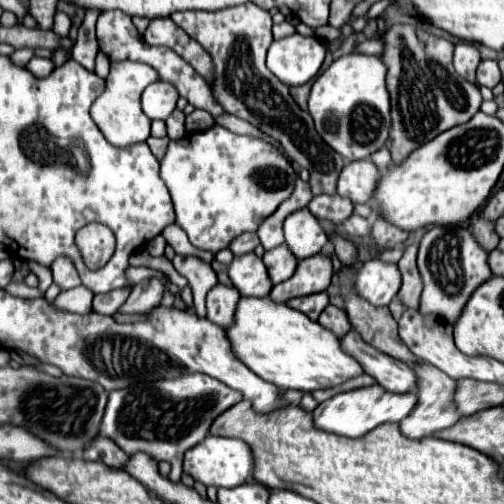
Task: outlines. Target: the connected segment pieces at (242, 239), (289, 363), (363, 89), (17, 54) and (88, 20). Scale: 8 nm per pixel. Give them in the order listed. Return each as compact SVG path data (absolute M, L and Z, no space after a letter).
M244 233L244 235L238 235L232 243L230 243L230 251L238 257L238 255L244 255L244 253L250 253L254 251L254 247L260 243L258 235L256 233Z
M242 297L236 307L236 323L226 329L226 335L234 355L264 381L280 389L328 389L364 375L360 363L342 349L338 335L300 311L274 303L270 297Z
M342 55L312 85L308 109L320 137L346 161L368 159L378 151L390 129L390 99L386 91L386 67L378 57Z
M24 47L24 49L16 49L10 59L12 59L16 65L28 65L28 61L30 61L32 57L34 57L34 49L32 49L32 47Z
M88 9L86 17L78 29L78 39L72 49L72 59L78 61L88 71L94 71L94 61L98 55L98 41L94 35L94 19L100 15L100 9Z

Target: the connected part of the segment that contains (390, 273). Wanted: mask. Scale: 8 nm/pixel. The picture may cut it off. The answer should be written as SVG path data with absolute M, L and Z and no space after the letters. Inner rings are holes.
M378 259L366 261L354 273L354 293L376 307L386 307L394 299L402 285L400 271L394 263L382 263Z

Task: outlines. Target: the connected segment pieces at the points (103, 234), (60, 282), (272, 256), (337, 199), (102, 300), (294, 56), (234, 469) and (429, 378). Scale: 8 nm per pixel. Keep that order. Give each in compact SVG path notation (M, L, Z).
M92 223L82 227L76 233L76 245L84 257L84 263L90 269L98 269L102 265L106 265L106 261L112 257L114 253L114 235L108 227Z
M58 257L54 259L54 263L50 265L52 269L52 277L54 277L54 283L62 289L62 291L68 291L72 287L80 287L80 277L78 277L78 271L74 267L74 263L68 259L68 257Z
M278 245L270 251L266 251L262 259L264 259L264 265L266 265L268 275L274 285L286 281L298 265L298 259L294 259L294 255L290 253L290 249L286 245Z
M316 195L310 203L308 209L314 217L318 219L328 219L334 225L340 225L344 219L352 215L352 201L344 199L340 195Z
M116 289L104 295L94 295L94 311L100 315L114 315L118 307L126 301L128 293L128 289Z
M300 33L278 39L268 49L268 69L286 85L304 85L322 67L324 41Z
M208 435L202 443L186 451L184 455L184 473L192 475L196 481L214 487L238 487L250 479L254 471L254 455L250 447L240 439Z
M428 363L414 365L414 369L418 375L418 405L404 421L400 421L400 431L410 439L422 439L422 437L436 435L438 431L444 431L444 429L456 425L460 421L460 413L456 411L456 403L454 403L456 381L452 377L444 375L444 371L440 371Z

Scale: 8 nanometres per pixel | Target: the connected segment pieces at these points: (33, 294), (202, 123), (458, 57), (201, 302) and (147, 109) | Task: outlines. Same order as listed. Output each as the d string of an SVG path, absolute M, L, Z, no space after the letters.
M10 282L6 286L5 290L12 295L16 295L22 298L27 298L27 299L38 298L38 297L44 298L44 293L42 293L38 288L28 287L24 283Z
M196 109L194 113L190 113L186 117L186 131L188 133L194 133L194 131L206 131L208 127L214 125L214 117L208 115L206 111L200 111Z
M462 41L462 43L456 45L456 49L454 49L454 67L464 79L476 83L474 73L476 73L476 67L478 67L480 61L482 61L480 51L472 43Z
M176 255L172 259L174 269L188 279L192 293L194 293L194 309L200 317L206 317L206 295L208 291L218 283L216 273L212 271L212 267L196 257L182 257Z
M150 83L142 93L142 111L148 119L166 119L176 109L178 93L170 83Z

